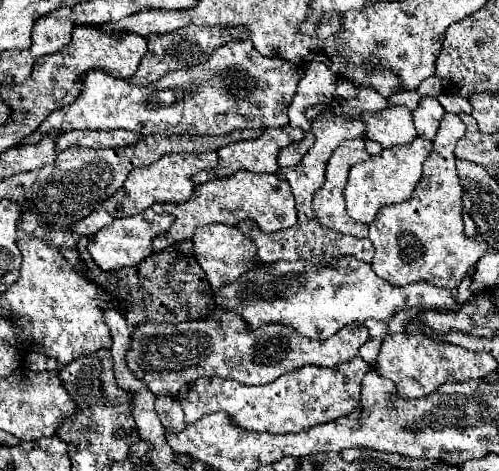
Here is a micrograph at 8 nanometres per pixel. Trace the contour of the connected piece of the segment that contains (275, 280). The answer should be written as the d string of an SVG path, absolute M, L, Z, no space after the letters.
M297 260L297 262L277 262L271 266L263 266L263 268L247 272L245 276L239 278L239 282L233 282L233 284L221 288L219 292L215 292L215 304L223 306L227 310L241 312L247 326L253 326L253 328L269 324L269 322L277 322L277 324L295 328L299 334L303 334L307 338L325 340L325 338L333 336L335 332L339 332L345 324L351 324L355 320L363 322L369 318L385 322L401 308L425 306L431 310L433 308L451 308L453 310L455 300L457 300L455 296L457 296L457 290L445 292L445 288L433 288L433 284L411 284L405 288L397 288L397 286L381 280L371 270L371 266L361 260L337 260L335 266Z

